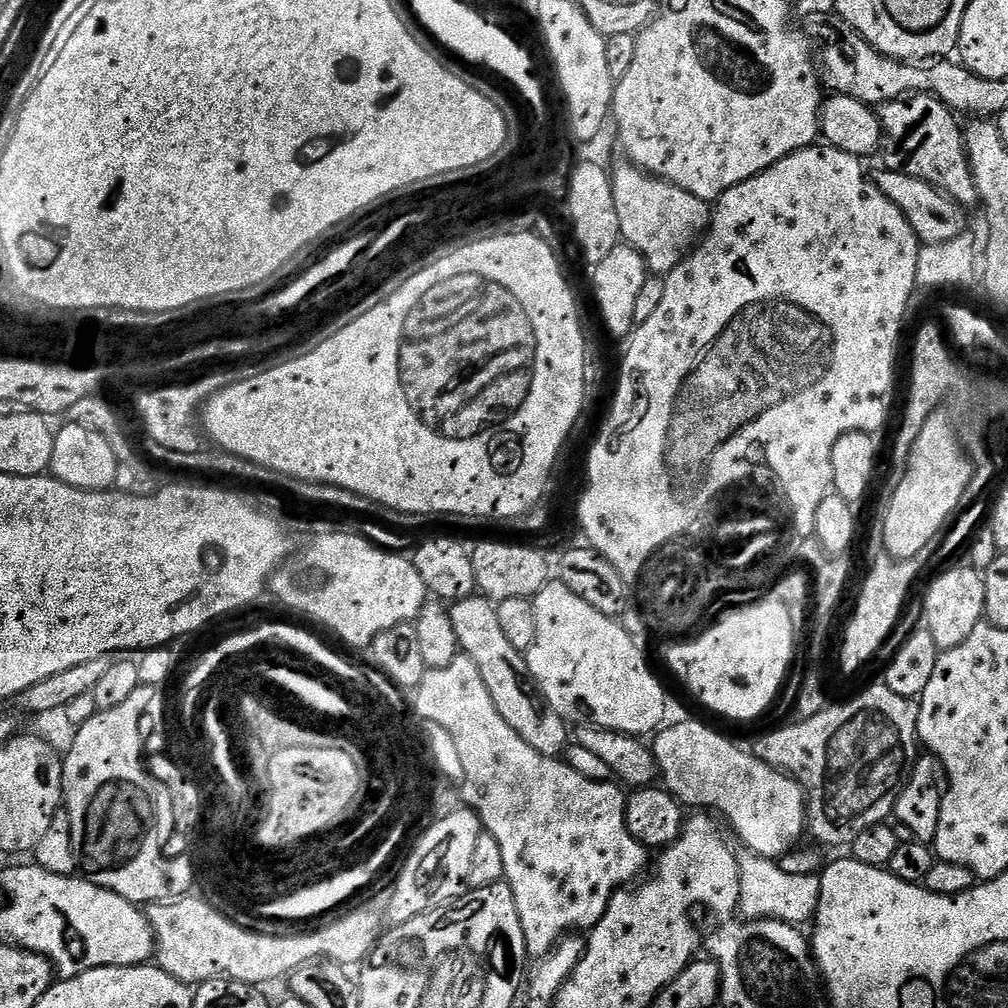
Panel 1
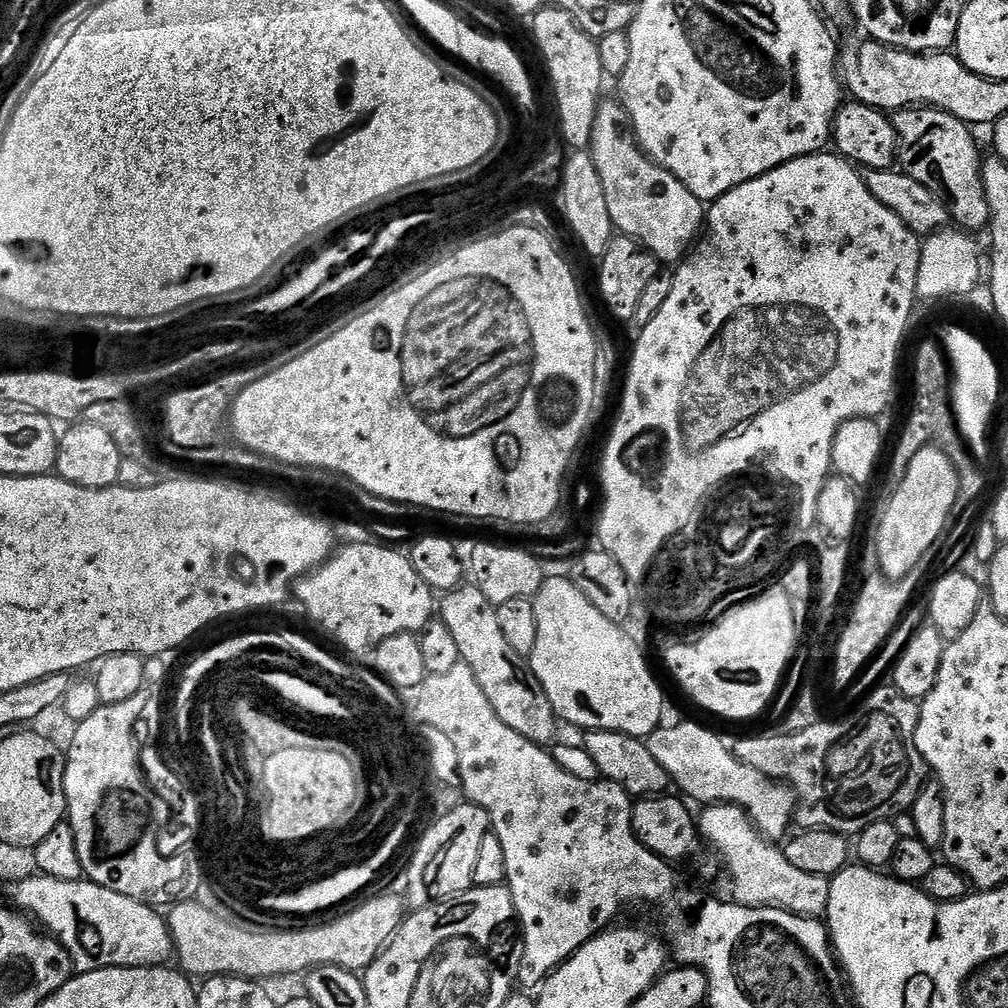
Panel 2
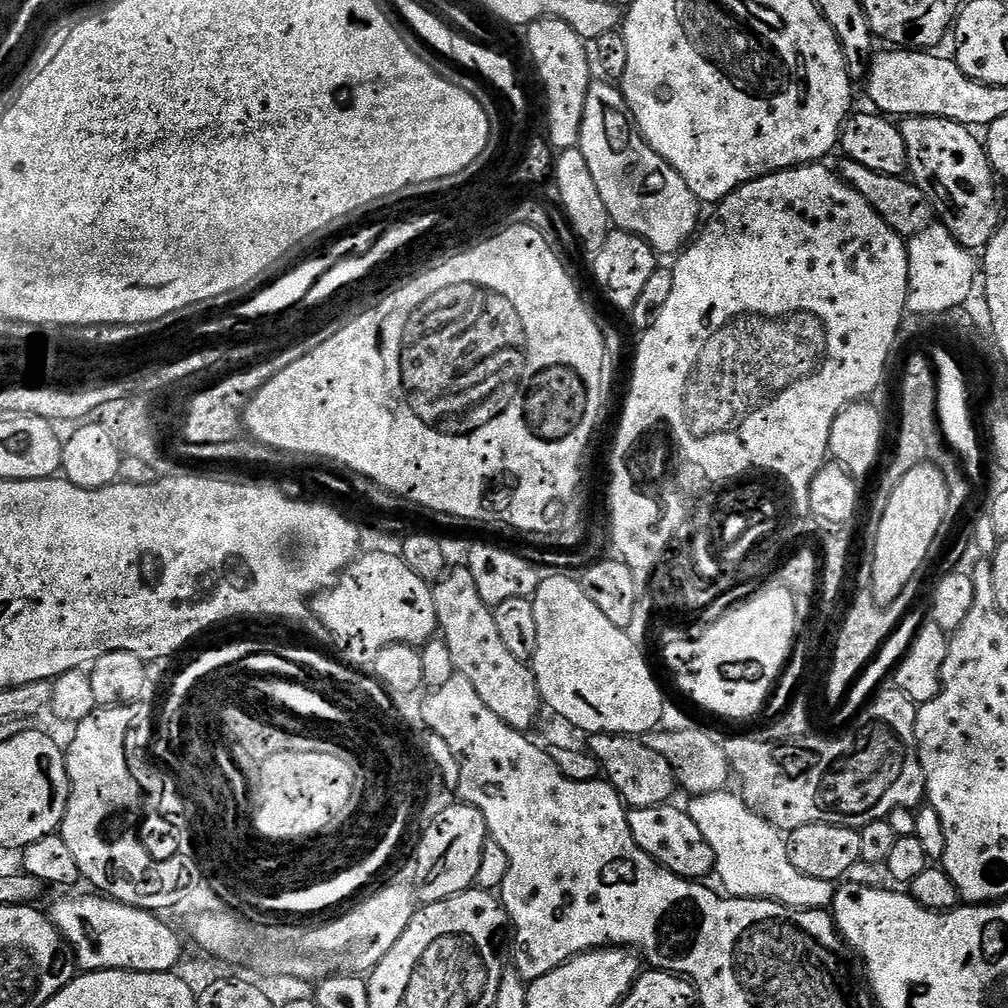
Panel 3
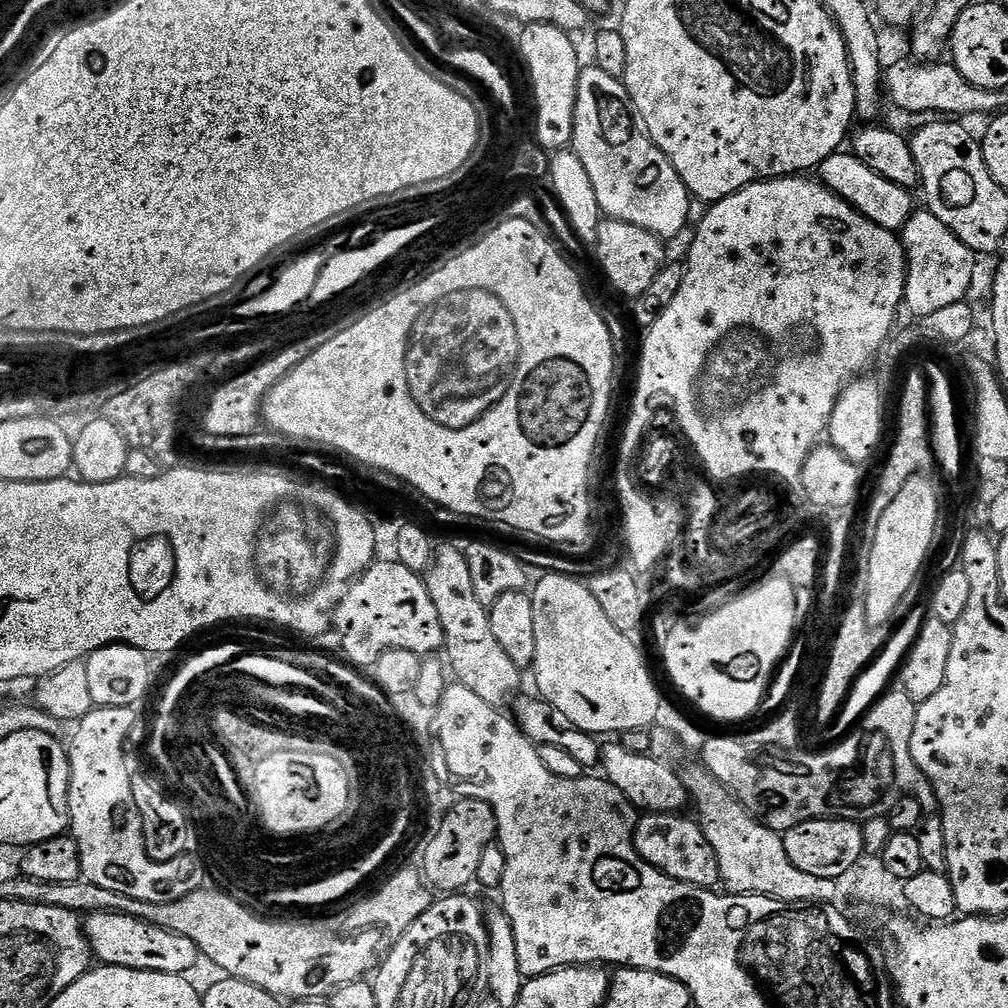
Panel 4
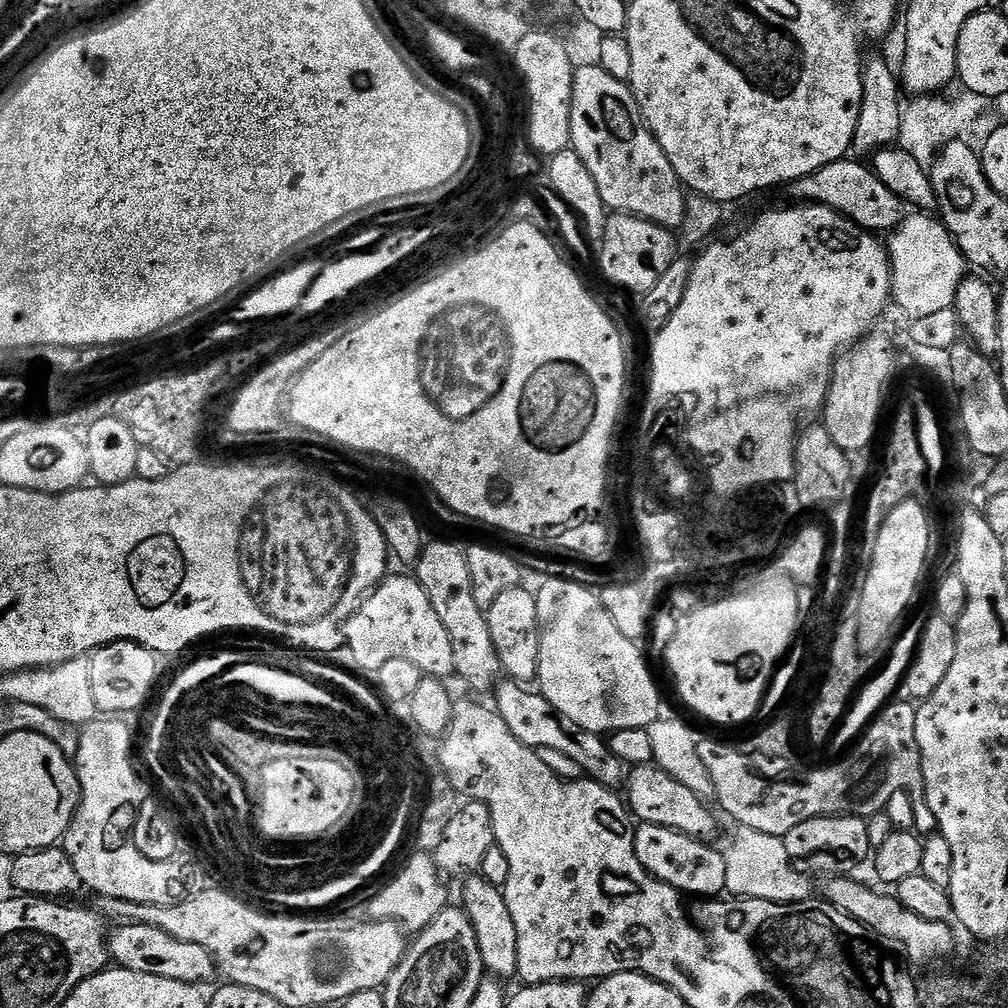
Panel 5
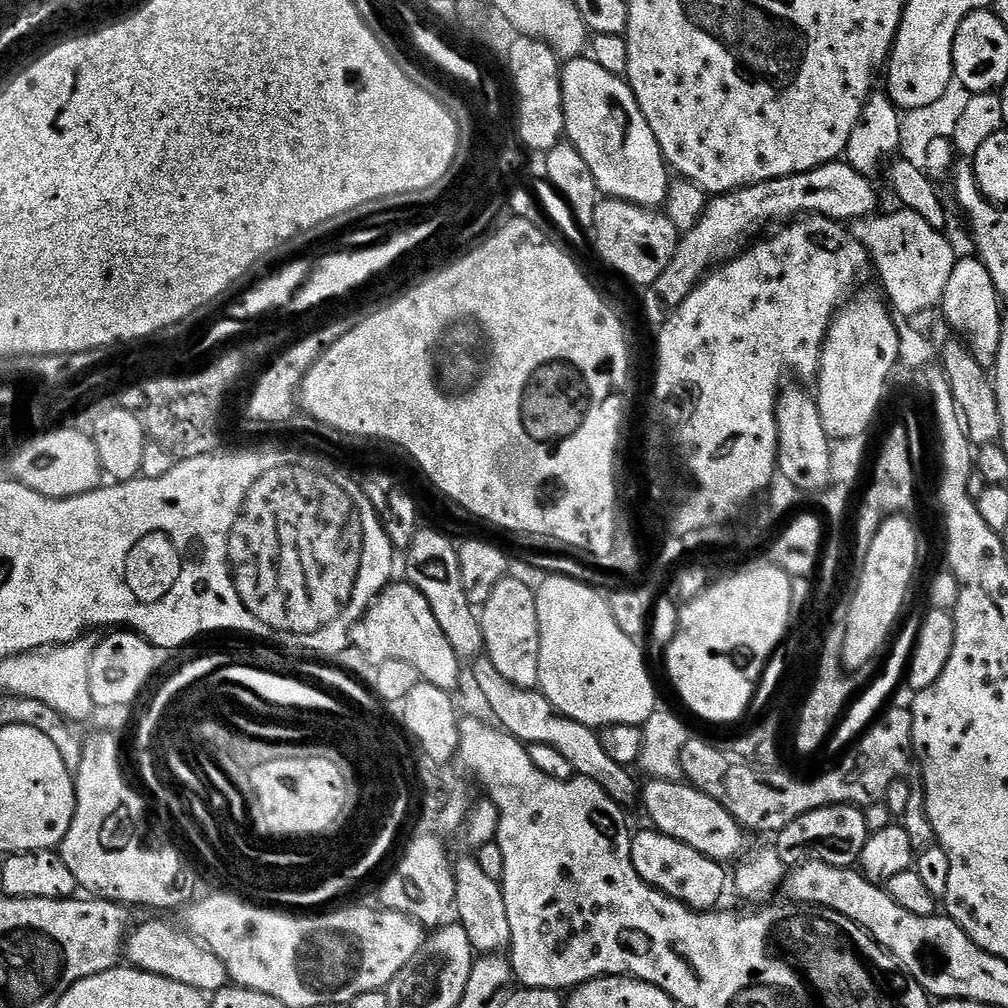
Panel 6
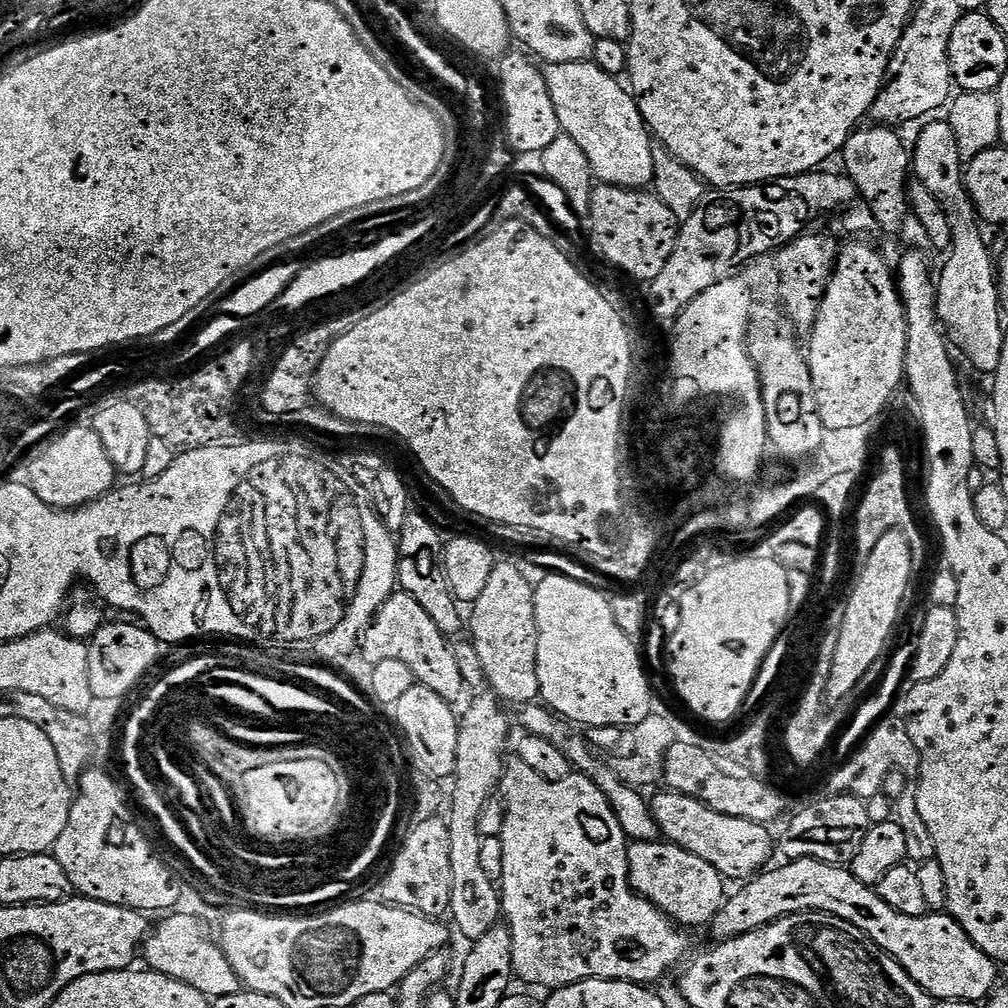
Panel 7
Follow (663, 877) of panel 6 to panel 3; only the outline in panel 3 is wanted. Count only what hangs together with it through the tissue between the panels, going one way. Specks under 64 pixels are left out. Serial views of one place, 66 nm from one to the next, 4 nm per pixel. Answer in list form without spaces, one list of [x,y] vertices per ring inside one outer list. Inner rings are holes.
[[[669,802],[631,809],[628,813],[630,834],[634,834],[634,842],[638,842],[638,846],[666,870],[687,880],[703,881],[708,878],[704,876],[711,877],[716,871],[714,850],[710,850],[710,842],[706,842],[702,830],[698,830],[694,818],[690,818],[687,810],[683,807],[675,808],[674,805]]]

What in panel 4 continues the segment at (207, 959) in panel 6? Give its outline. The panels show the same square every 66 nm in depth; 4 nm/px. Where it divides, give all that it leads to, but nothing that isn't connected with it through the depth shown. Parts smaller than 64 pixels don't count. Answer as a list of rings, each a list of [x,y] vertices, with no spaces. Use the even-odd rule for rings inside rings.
[[[93,912],[83,921],[83,926],[93,957],[104,966],[184,976],[195,966],[196,960],[201,959],[200,951],[190,938],[167,932],[138,918],[113,912]]]

